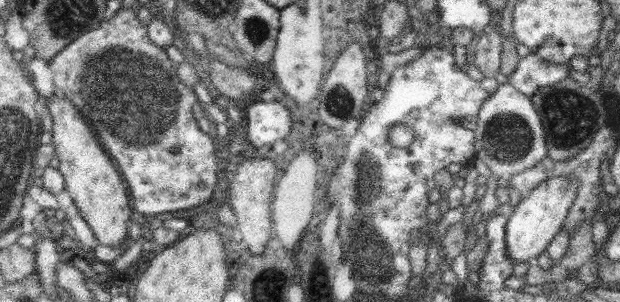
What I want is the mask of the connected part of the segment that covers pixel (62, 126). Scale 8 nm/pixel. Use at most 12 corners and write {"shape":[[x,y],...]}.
{"shape":[[46,108],[66,190],[99,245],[124,249],[132,206],[79,110]]}

